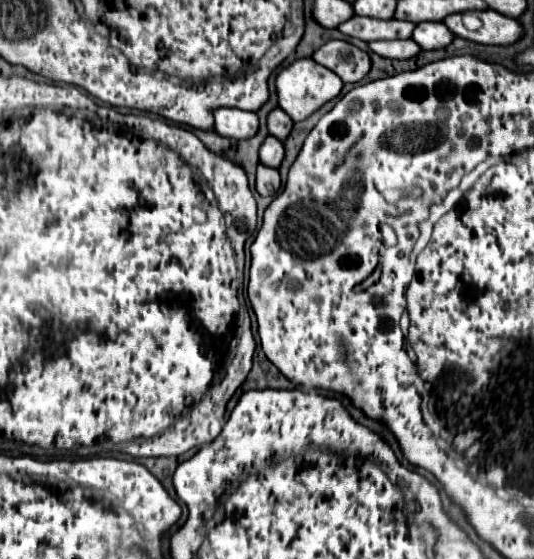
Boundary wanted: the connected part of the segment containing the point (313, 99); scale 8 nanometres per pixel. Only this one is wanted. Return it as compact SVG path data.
M301 57L289 63L279 71L275 77L275 89L277 89L277 101L279 107L293 119L293 121L303 121L307 119L313 111L317 111L323 103L331 101L333 97L339 95L343 87L343 81L333 73L327 71L327 67L315 63L311 57Z

